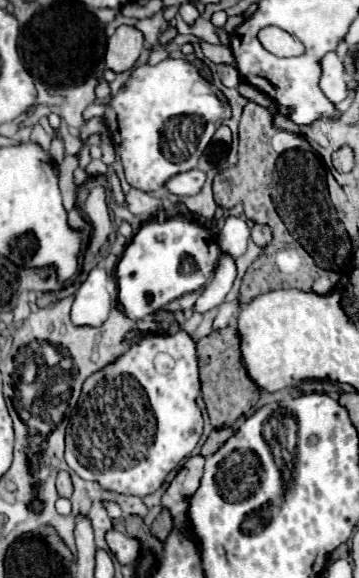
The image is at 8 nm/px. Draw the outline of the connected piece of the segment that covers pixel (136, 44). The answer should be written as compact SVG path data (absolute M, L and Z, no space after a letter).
M119 26L109 38L105 52L105 68L115 74L127 72L135 66L141 50L145 46L143 34L133 26Z

